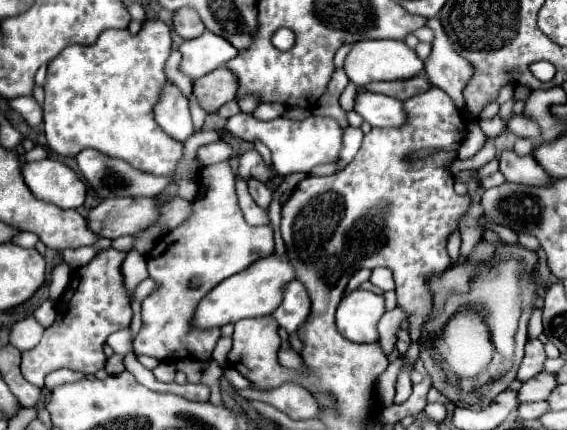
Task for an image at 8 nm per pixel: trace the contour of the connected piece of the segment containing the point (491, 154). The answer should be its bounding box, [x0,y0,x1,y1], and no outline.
[450,138,496,175]

